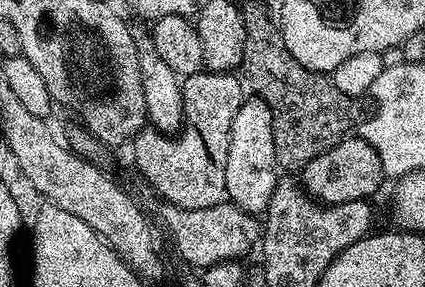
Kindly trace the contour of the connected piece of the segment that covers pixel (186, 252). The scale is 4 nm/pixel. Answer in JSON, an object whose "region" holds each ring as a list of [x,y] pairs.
{"region":[[[230,201],[193,210],[183,210],[180,206],[164,202],[160,202],[158,206],[159,217],[167,227],[178,253],[185,262],[199,266],[199,269],[244,258],[243,255],[258,242],[259,223],[256,216]]]}

